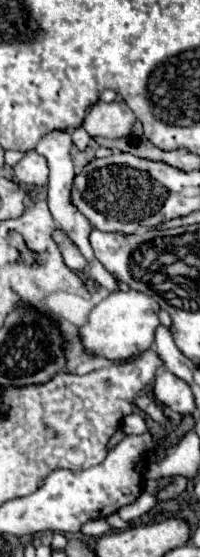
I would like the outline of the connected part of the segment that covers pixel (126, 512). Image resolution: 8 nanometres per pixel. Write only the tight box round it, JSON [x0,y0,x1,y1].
[118,490,160,522]

